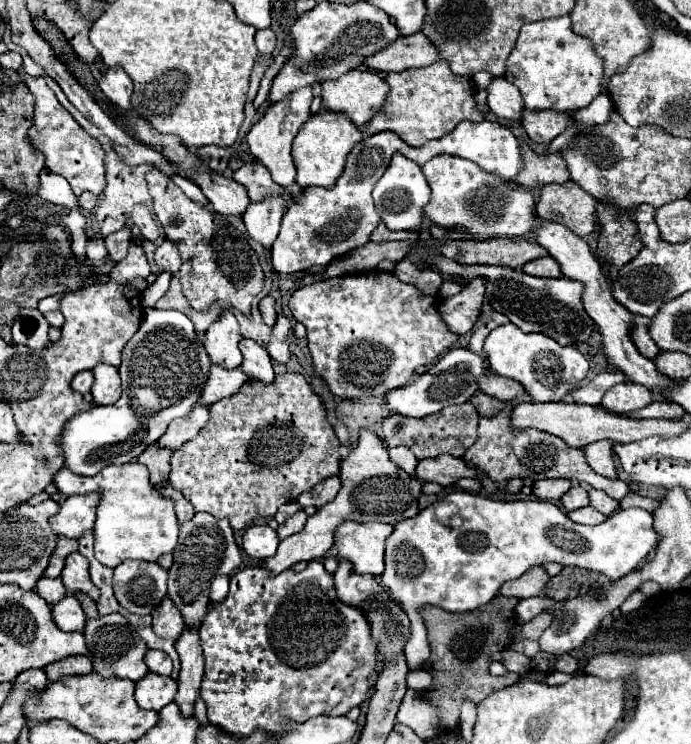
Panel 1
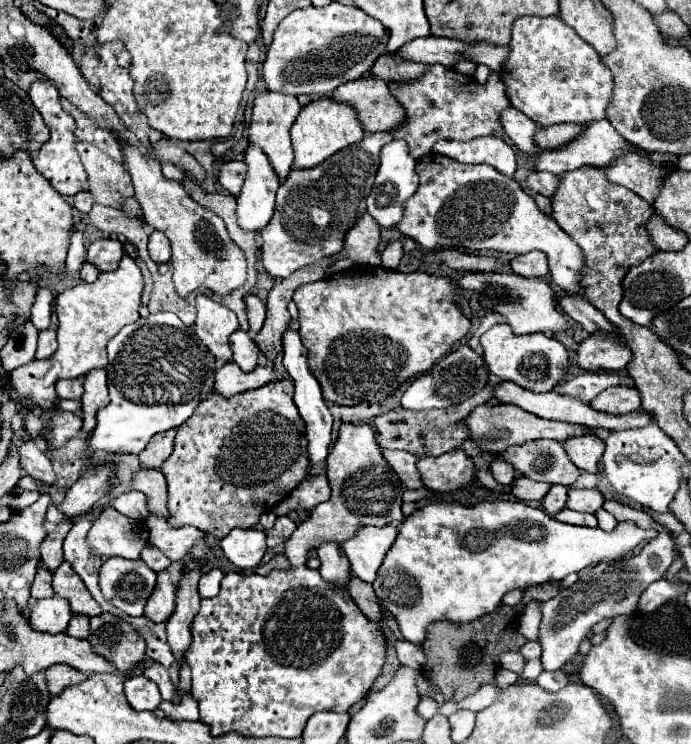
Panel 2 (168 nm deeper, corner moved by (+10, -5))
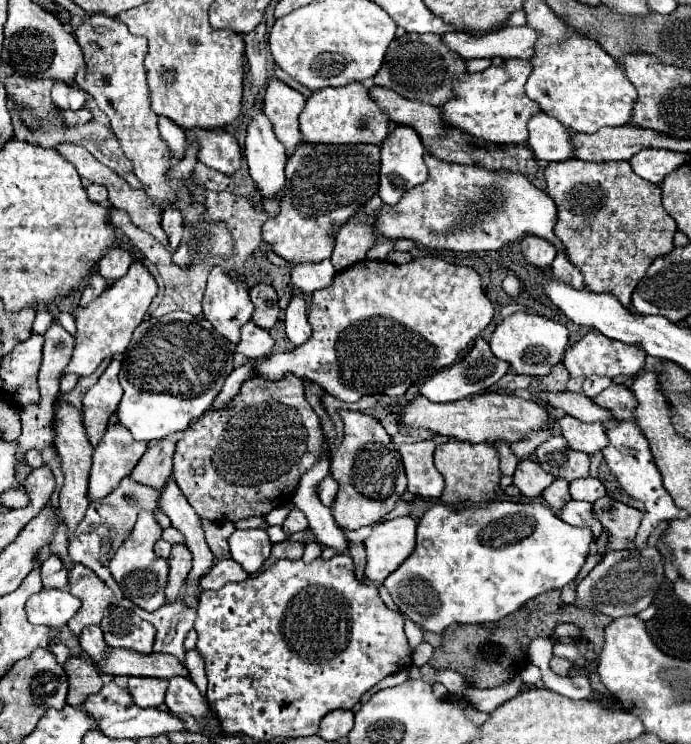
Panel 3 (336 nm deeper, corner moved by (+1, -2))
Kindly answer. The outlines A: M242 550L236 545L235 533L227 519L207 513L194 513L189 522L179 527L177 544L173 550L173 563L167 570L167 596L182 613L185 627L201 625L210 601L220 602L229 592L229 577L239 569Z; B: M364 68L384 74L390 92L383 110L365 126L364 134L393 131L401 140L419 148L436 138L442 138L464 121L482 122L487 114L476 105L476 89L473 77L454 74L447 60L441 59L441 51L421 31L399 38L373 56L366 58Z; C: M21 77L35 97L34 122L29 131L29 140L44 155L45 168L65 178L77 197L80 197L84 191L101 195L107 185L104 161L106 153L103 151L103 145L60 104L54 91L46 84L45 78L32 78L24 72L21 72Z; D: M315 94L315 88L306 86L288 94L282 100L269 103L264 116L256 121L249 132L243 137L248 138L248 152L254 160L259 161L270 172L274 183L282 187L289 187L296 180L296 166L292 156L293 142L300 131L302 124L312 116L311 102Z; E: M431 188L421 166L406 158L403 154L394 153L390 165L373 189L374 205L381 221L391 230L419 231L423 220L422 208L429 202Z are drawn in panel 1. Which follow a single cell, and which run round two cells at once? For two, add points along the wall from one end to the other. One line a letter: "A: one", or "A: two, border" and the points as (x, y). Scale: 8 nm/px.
A: two, border (228, 577), (225, 574), (219, 574), (209, 584), (208, 596), (211, 600)
B: two, border (440, 58), (437, 62), (428, 65), (408, 67), (400, 71), (390, 71), (384, 74)
C: one
D: one
E: one

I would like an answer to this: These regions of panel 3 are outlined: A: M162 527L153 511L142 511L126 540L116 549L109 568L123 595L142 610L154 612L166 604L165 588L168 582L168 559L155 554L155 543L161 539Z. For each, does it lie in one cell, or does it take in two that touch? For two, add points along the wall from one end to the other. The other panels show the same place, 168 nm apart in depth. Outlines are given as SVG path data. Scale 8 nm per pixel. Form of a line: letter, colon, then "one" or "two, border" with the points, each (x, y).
A: one

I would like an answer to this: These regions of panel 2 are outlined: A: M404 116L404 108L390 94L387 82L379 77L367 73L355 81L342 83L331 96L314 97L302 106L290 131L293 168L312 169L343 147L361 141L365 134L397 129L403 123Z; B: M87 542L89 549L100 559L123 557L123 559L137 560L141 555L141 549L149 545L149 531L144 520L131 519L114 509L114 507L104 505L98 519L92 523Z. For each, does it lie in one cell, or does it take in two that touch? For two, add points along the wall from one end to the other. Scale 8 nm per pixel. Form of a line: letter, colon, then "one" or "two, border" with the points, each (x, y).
A: two, border (330, 98), (339, 102), (345, 102), (354, 111), (365, 133)
B: one

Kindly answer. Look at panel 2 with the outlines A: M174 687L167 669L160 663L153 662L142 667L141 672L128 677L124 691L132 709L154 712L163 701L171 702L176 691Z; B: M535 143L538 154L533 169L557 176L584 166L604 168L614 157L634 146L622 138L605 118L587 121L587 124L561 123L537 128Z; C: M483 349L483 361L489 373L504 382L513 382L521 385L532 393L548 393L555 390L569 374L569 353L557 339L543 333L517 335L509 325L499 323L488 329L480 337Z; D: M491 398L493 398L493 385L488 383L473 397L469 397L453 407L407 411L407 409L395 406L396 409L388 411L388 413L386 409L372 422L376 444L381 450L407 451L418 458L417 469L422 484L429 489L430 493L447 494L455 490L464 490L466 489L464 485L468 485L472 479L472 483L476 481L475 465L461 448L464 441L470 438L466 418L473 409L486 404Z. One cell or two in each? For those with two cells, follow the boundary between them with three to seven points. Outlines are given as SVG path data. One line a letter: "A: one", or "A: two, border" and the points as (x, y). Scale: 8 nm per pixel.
A: two, border (141, 671), (156, 685), (160, 696), (164, 700)
B: two, border (582, 125), (582, 130), (561, 147), (538, 151)
C: one
D: two, border (460, 448), (439, 454), (418, 459)

